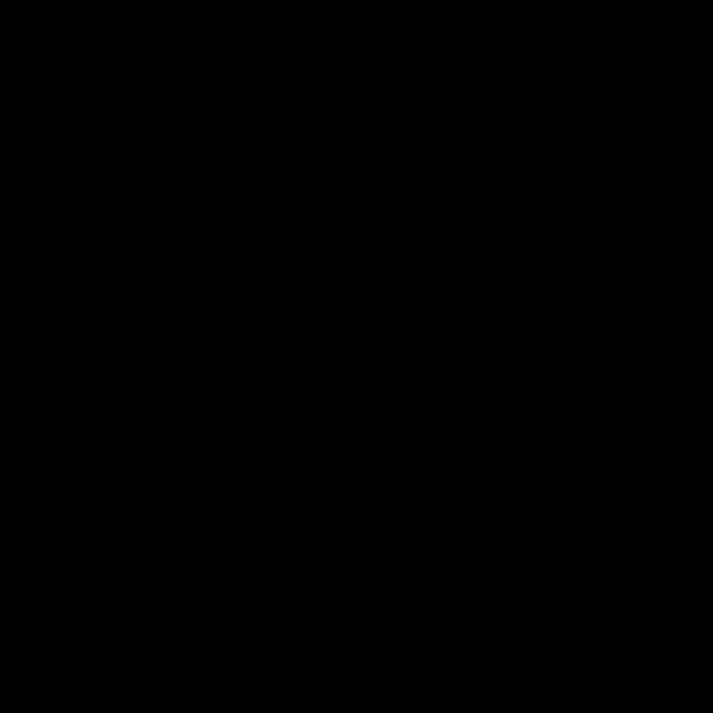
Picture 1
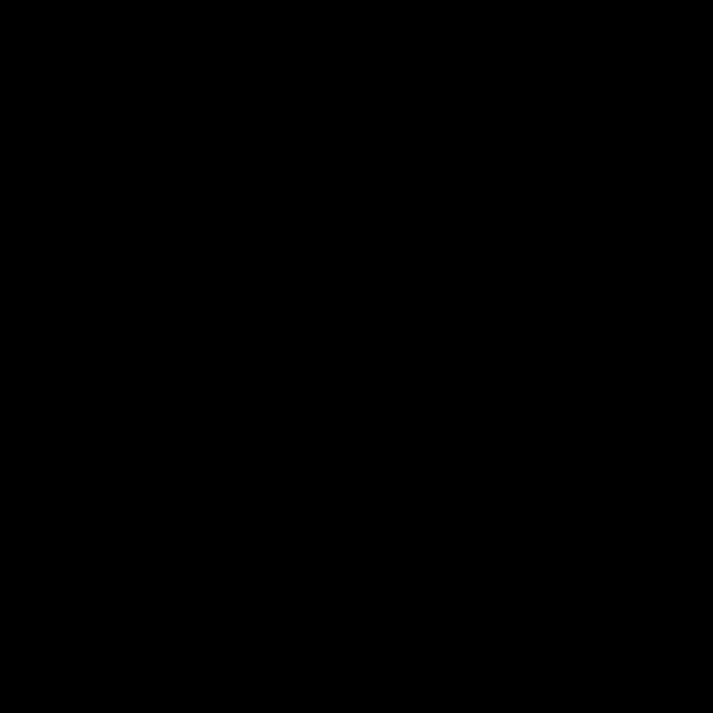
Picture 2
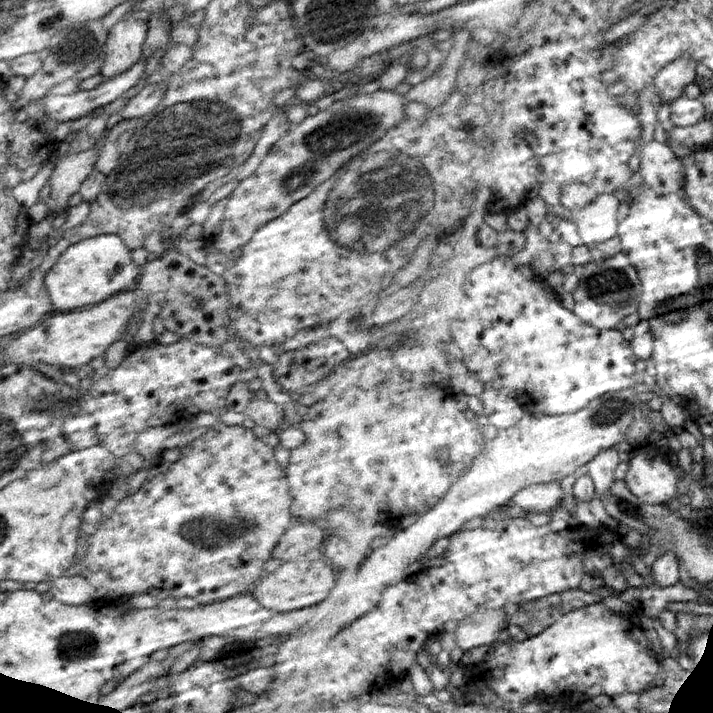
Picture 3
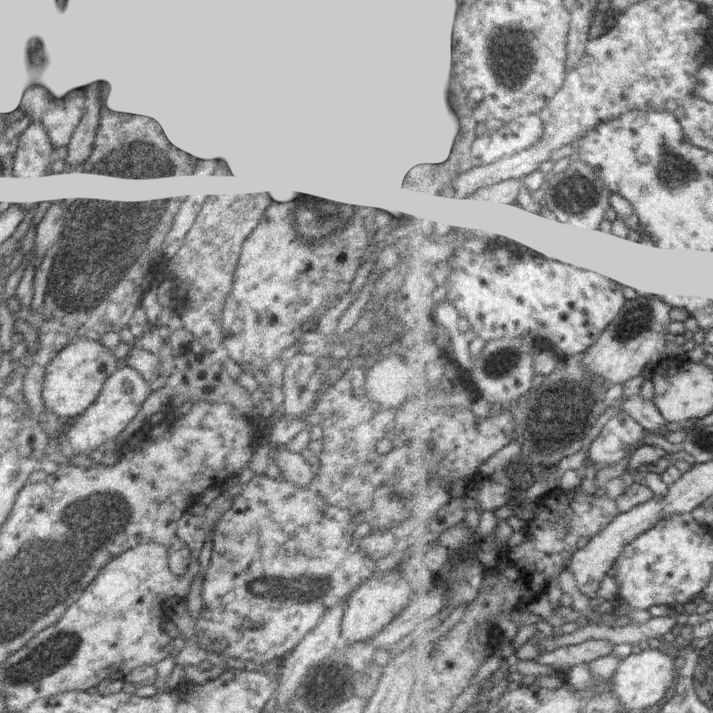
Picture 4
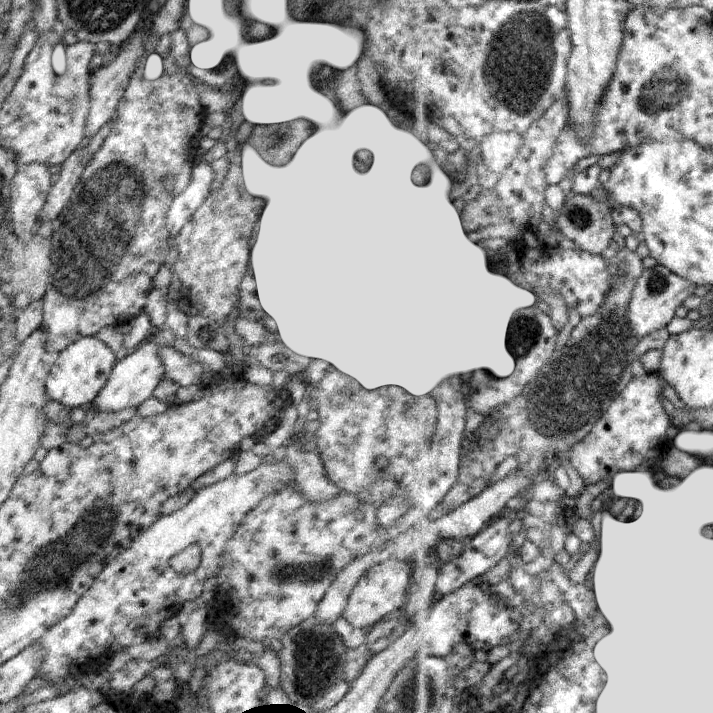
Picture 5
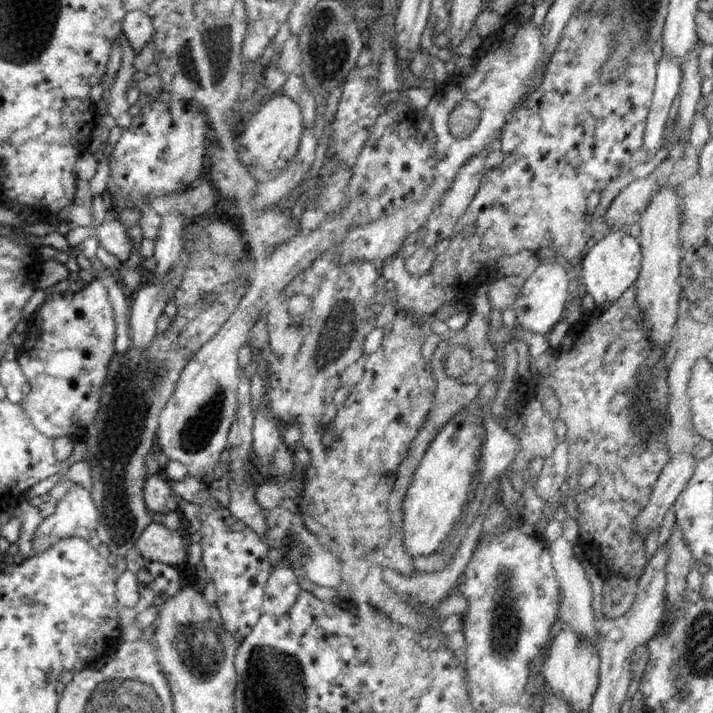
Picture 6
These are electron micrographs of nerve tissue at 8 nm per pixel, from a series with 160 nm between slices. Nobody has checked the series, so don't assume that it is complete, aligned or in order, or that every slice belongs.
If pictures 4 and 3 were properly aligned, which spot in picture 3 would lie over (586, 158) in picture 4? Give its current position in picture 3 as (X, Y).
(632, 261)

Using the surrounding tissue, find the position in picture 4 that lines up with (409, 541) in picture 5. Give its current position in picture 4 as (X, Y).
(407, 555)

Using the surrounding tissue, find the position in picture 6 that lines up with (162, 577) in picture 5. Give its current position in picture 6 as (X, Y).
(481, 90)

